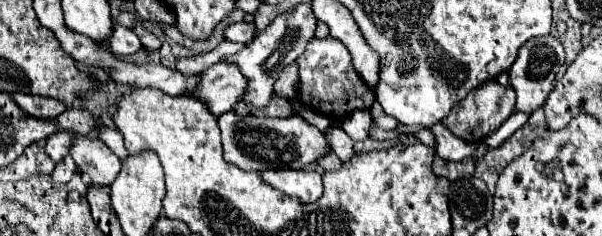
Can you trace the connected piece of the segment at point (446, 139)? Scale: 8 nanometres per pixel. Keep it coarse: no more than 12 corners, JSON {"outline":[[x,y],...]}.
{"outline":[[443,124],[431,132],[435,152],[443,160],[459,162],[473,156],[475,146],[459,140]]}

